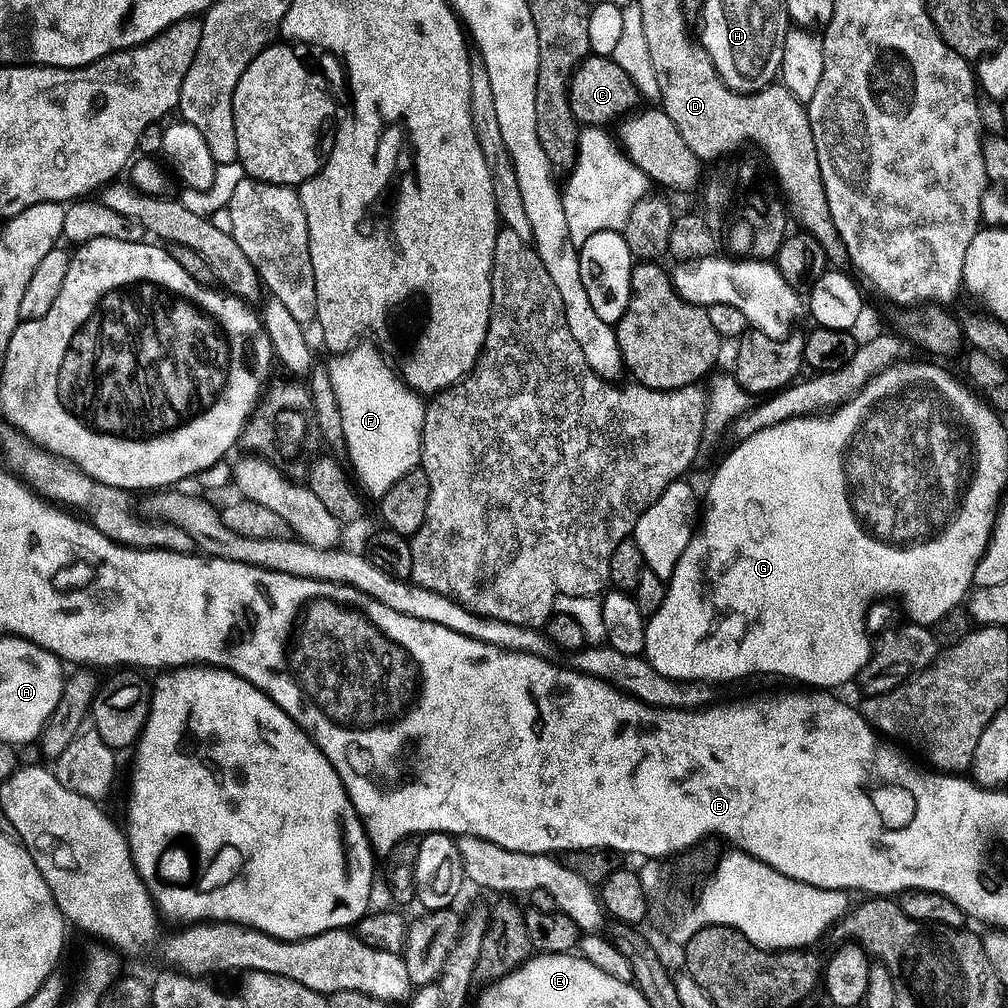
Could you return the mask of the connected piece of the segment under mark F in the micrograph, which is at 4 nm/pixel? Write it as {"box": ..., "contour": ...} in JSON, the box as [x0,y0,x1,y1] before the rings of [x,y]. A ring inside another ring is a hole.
{"box":[327,347,426,498],"contour":[[[353,347],[335,357],[333,364],[327,365],[330,378],[333,380],[334,391],[342,410],[345,426],[345,442],[347,459],[352,459],[351,469],[356,470],[355,477],[359,480],[365,493],[373,492],[376,498],[383,498],[406,474],[417,471],[421,467],[420,451],[422,450],[422,430],[424,429],[424,413],[426,404],[417,393],[413,392],[398,375],[397,369],[387,364],[385,353],[379,347]]]}

